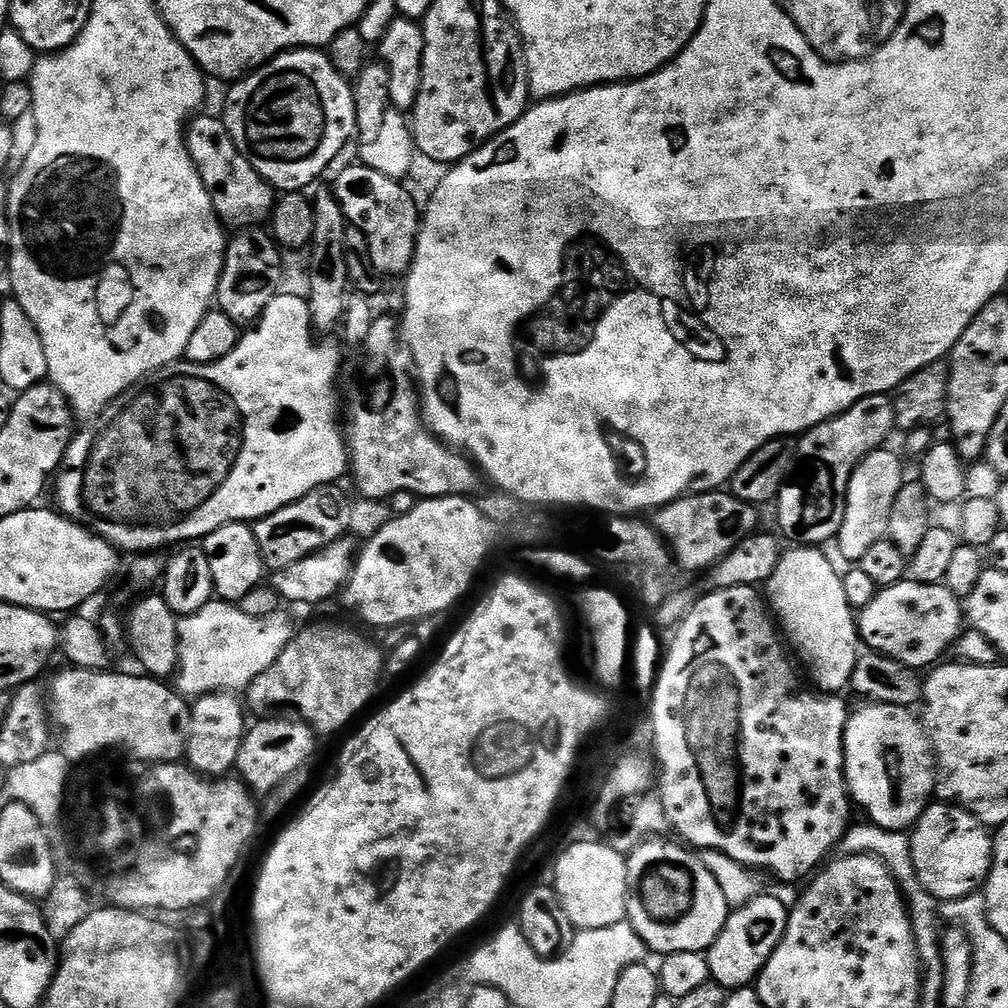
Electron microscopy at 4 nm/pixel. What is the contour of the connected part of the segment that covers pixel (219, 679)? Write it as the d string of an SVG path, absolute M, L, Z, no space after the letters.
M214 598L202 610L177 623L180 663L175 687L185 698L208 696L211 692L243 693L282 654L292 640L294 627L283 611L266 618L250 618L235 603Z

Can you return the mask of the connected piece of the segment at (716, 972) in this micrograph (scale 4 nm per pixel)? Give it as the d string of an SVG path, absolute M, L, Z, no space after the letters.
M767 894L758 895L729 911L726 926L716 934L716 940L706 953L712 980L729 990L749 987L782 942L788 929L789 911L787 903L784 905L778 897Z

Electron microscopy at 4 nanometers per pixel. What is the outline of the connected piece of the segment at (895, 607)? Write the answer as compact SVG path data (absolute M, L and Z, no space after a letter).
M905 578L899 584L879 589L870 606L859 609L858 627L865 649L888 656L905 668L928 670L953 651L965 631L966 612L961 597L944 584L919 584Z

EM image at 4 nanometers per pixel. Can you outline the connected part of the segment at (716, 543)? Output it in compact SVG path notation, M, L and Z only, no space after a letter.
M728 490L698 492L683 496L655 513L654 527L667 541L675 559L688 572L711 569L730 550L757 531L760 516L753 505L737 500Z

